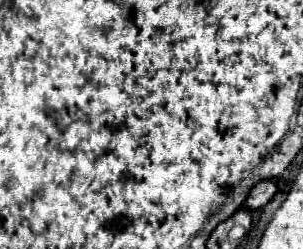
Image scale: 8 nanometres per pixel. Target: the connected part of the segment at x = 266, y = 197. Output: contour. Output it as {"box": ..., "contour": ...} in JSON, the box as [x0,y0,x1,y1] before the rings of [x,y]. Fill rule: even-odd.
{"box":[243,180,277,210],"contour":[[[275,180],[273,182],[259,182],[259,186],[255,186],[255,190],[251,190],[251,194],[247,196],[243,208],[245,210],[257,210],[257,208],[265,206],[273,198],[275,192],[277,192]]]}

